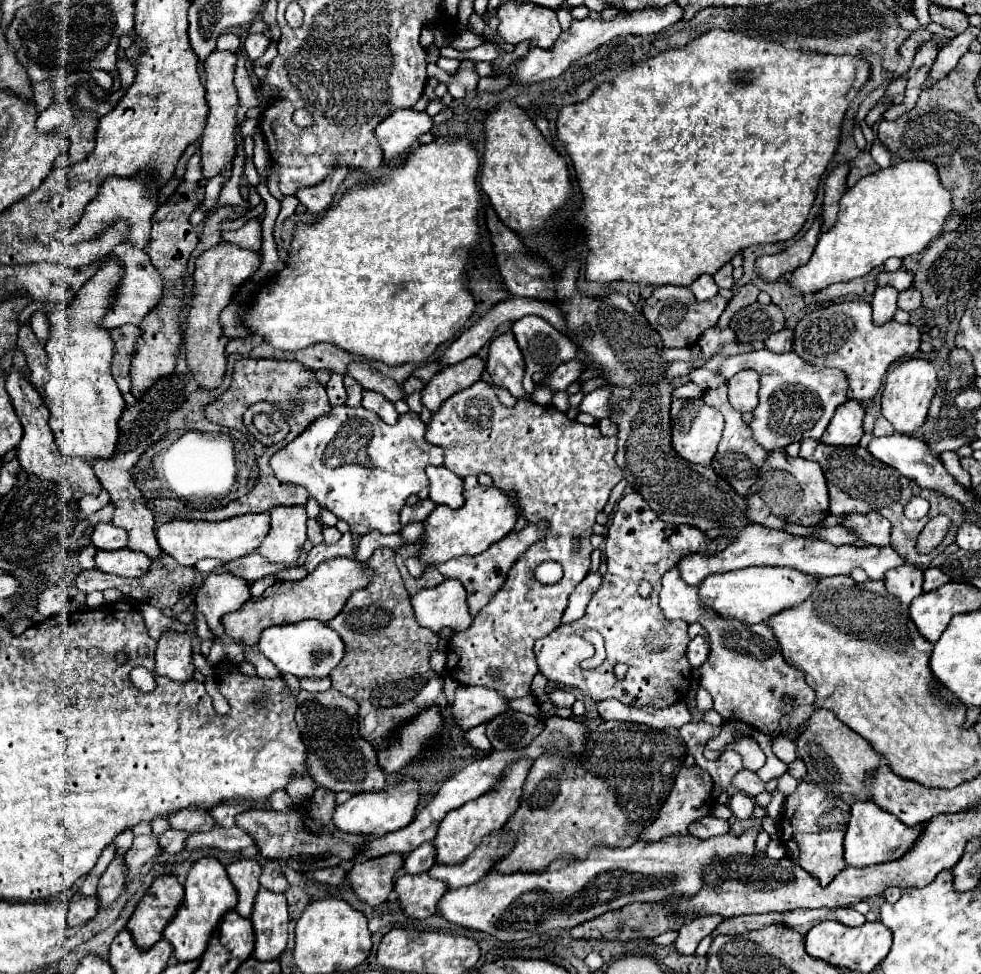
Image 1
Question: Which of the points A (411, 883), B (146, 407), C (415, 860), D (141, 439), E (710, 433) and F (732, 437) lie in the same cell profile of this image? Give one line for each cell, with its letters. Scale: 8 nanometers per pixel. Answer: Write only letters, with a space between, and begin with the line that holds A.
A
B D
C
E
F

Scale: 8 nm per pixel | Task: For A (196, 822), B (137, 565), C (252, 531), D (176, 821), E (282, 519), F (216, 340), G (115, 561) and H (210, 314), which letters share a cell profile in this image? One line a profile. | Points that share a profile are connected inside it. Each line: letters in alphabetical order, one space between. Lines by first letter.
A D
B G
C
E
F H

